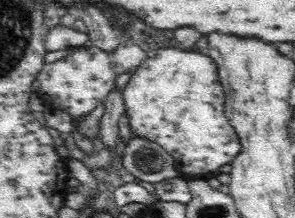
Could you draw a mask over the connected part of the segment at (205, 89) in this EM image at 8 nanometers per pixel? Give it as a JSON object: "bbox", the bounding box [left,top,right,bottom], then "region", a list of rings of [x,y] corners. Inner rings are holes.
{"bbox":[120,48,239,178],"region":[[[159,48],[131,74],[123,90],[120,104],[129,130],[139,140],[154,142],[175,160],[175,172],[183,178],[199,178],[230,164],[239,151],[235,129],[223,112],[215,65],[203,54],[183,52],[177,48]]]}

